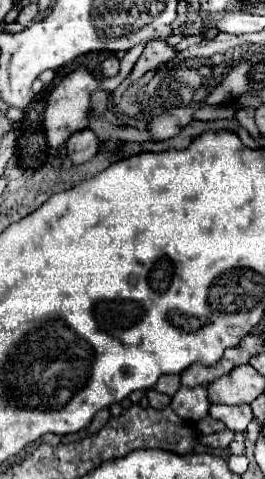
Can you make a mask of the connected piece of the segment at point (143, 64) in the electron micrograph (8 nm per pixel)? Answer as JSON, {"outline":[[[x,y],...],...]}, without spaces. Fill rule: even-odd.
{"outline":[[[162,39],[150,41],[146,45],[146,49],[142,51],[140,59],[136,61],[136,67],[132,69],[130,79],[138,81],[144,73],[148,73],[150,69],[156,69],[160,63],[170,61],[174,55],[176,55],[176,49],[174,47],[166,47],[166,41],[162,41]]]}

